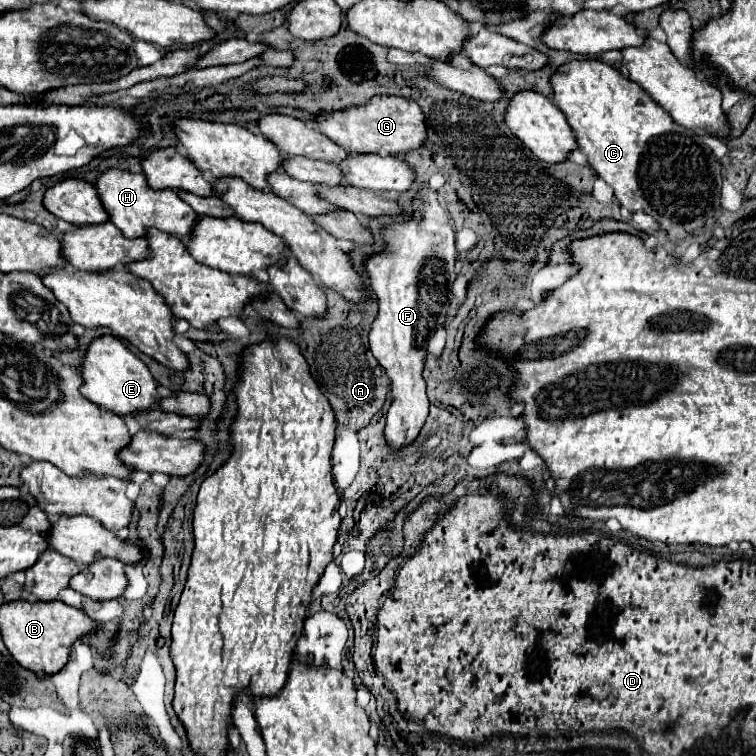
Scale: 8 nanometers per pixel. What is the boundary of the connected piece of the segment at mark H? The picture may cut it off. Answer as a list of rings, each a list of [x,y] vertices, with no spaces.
[[[108,168],[96,178],[96,190],[102,200],[104,210],[108,212],[108,220],[122,230],[126,238],[138,238],[144,236],[146,228],[158,228],[170,234],[188,236],[192,230],[192,224],[196,222],[196,214],[188,204],[174,192],[174,190],[154,190],[148,186],[144,174],[134,174],[128,170]]]

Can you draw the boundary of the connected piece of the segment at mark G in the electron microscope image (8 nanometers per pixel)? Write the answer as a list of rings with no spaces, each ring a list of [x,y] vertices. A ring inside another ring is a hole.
[[[372,96],[366,104],[350,106],[336,112],[322,110],[314,116],[310,124],[348,152],[386,150],[388,154],[398,154],[398,152],[404,154],[426,140],[424,114],[420,106],[416,102],[396,98],[396,96]]]

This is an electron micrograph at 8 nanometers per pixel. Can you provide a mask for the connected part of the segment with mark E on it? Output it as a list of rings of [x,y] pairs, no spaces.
[[[110,334],[98,336],[88,344],[88,350],[80,364],[80,374],[84,380],[80,386],[80,394],[88,396],[88,400],[100,404],[102,408],[108,408],[110,412],[120,412],[120,416],[152,408],[156,400],[160,400],[160,396],[156,394],[156,382],[148,366]]]

